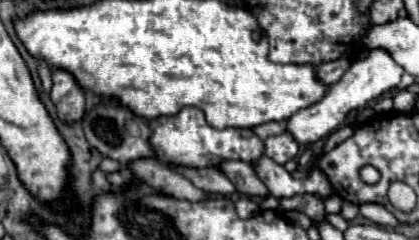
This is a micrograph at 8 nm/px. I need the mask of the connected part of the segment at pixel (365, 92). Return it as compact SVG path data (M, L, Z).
M373 48L373 50L369 50L367 58L355 60L351 64L351 68L341 76L341 80L337 84L329 86L329 90L325 92L325 96L319 102L315 102L313 106L303 108L297 114L293 114L287 122L287 130L293 134L293 138L297 138L299 144L317 142L319 138L325 138L333 130L337 130L339 124L345 120L345 114L349 110L361 108L367 102L381 96L383 92L395 88L401 82L401 76L403 76L403 68L391 58L391 54L383 48Z

